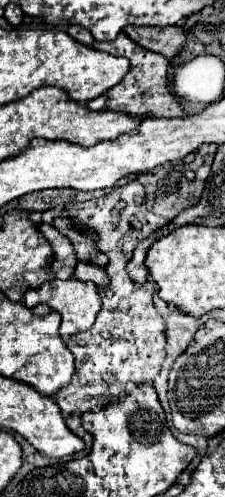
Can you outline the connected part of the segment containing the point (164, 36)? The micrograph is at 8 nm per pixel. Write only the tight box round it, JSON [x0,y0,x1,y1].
[123,26,185,58]

